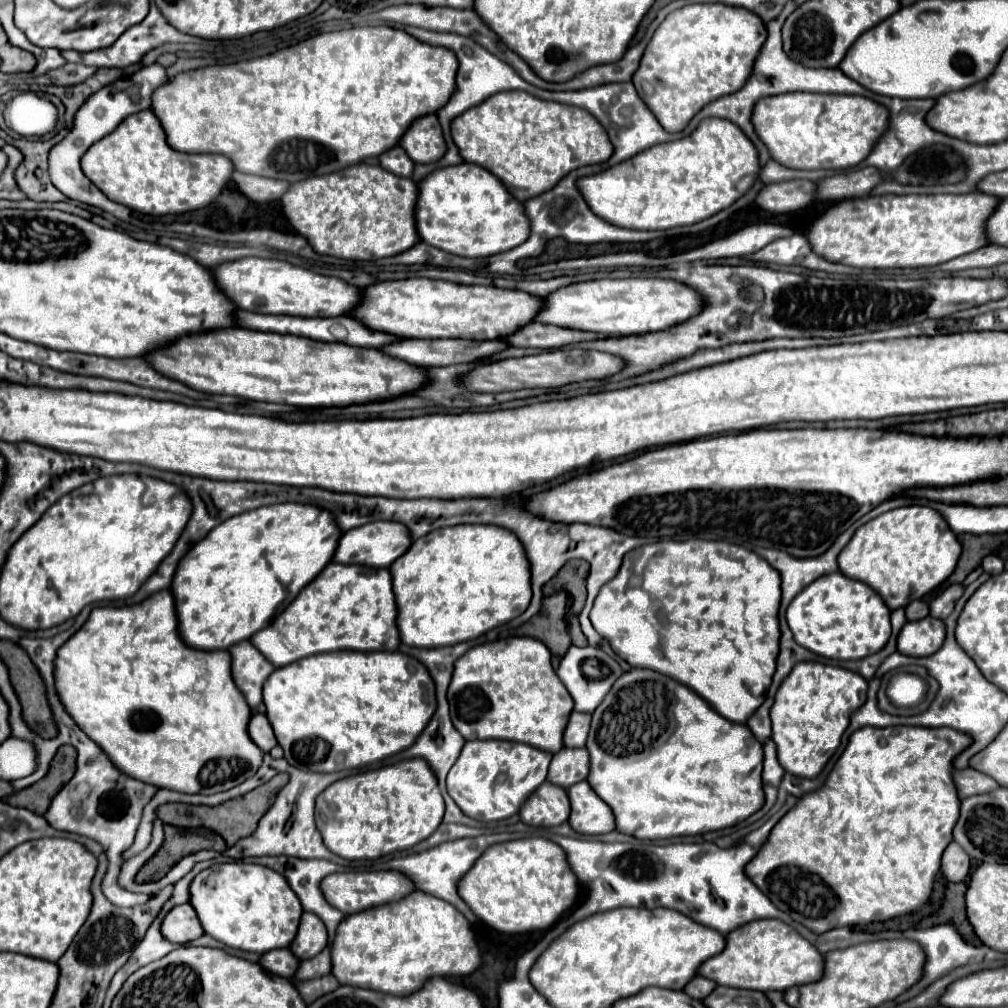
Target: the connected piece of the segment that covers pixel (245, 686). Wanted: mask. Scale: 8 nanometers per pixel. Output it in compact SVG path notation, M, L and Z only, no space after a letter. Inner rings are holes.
M249 640L231 646L229 654L235 686L243 692L249 708L257 708L261 704L263 682L275 670L275 666L267 662L263 654L251 646Z

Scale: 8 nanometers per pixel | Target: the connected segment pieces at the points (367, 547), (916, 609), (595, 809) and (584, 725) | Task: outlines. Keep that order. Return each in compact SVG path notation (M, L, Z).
M379 520L379 522L369 522L367 526L359 526L355 530L345 532L339 538L333 562L339 564L363 564L363 566L375 566L375 568L389 568L393 560L397 560L401 554L405 554L405 550L411 546L411 538L409 538L409 530L399 524L399 522L387 522L387 520Z
M915 600L915 602L911 602L911 606L905 608L905 616L907 616L907 620L921 620L921 618L929 616L929 606L923 600Z
M577 782L567 790L571 800L569 824L575 832L597 836L615 830L611 808L591 790L589 782Z
M571 712L569 724L567 724L565 734L563 734L563 744L567 748L581 748L581 746L585 746L587 734L589 734L589 722L591 722L591 714Z

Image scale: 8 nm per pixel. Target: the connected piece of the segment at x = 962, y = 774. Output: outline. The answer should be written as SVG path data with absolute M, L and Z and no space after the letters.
M965 768L965 770L955 770L953 772L953 782L957 788L959 798L969 798L973 794L983 794L983 792L991 792L995 790L999 784L993 778L987 778L985 774L973 770L973 768Z

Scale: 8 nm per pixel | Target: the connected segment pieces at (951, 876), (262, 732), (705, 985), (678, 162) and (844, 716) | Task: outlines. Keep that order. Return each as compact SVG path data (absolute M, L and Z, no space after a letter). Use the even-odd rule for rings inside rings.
M951 842L941 858L941 872L949 882L963 882L969 874L969 856L961 850L957 842Z
M253 714L251 720L249 720L247 732L249 732L251 740L253 740L263 752L269 752L273 746L277 746L273 728L271 728L269 720L265 718L265 714Z
M695 976L695 978L691 978L691 980L685 984L683 992L685 992L687 996L691 996L691 998L699 998L699 1000L703 1000L705 996L709 996L709 994L713 992L715 986L717 986L715 982L707 980L707 978L701 978L701 976Z
M705 118L691 132L691 136L653 146L651 150L643 150L643 154L637 154L635 158L629 158L619 166L611 166L599 174L579 178L579 192L583 194L591 212L605 222L611 222L613 226L631 230L669 230L675 226L701 222L731 206L751 188L751 184L757 180L757 174L757 150L743 134L743 130L739 130L739 126L735 126L733 122L721 118Z
M819 662L797 664L795 670L791 670L791 674L781 682L775 694L775 704L771 706L771 738L777 746L779 764L793 776L815 778L835 754L841 736L849 726L851 714L863 706L865 700L867 680L859 674Z

